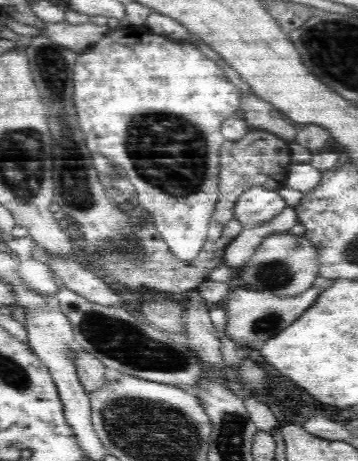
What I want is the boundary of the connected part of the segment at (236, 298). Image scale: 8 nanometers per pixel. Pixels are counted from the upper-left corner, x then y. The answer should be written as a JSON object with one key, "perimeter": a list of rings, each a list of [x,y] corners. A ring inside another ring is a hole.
{"perimeter":[[[320,282],[304,293],[290,297],[278,297],[270,292],[236,288],[236,290],[229,292],[223,302],[227,316],[224,332],[238,348],[249,347],[259,350],[267,339],[278,335],[286,326],[292,325],[296,319],[310,309],[311,305],[314,305],[314,301],[318,299],[318,295],[322,291],[322,286],[323,283]]]}

